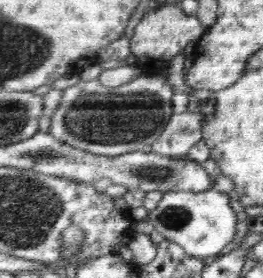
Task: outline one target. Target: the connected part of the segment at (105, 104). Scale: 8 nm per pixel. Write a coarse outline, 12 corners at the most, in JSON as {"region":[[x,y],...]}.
{"region":[[142,73],[62,91],[48,135],[102,157],[164,133],[172,87]]}

